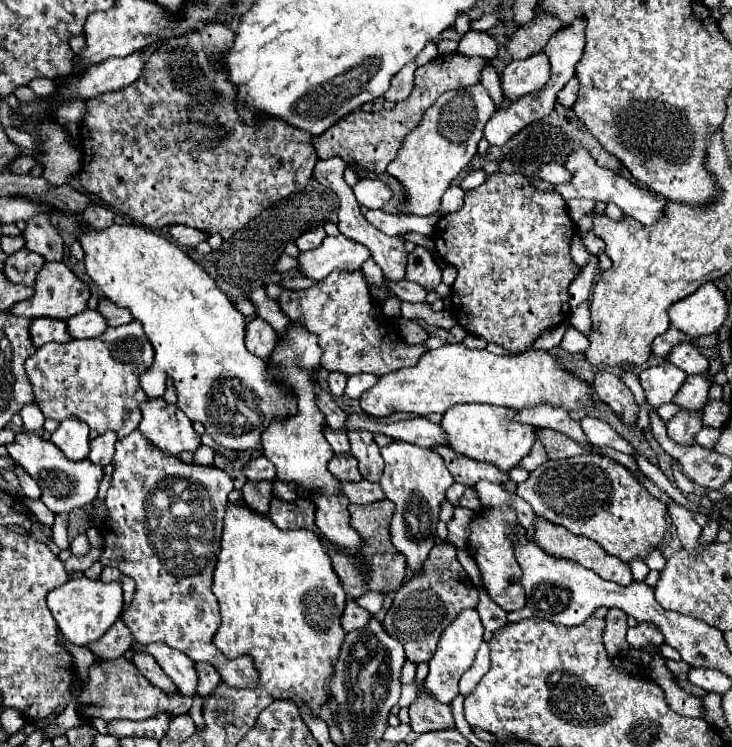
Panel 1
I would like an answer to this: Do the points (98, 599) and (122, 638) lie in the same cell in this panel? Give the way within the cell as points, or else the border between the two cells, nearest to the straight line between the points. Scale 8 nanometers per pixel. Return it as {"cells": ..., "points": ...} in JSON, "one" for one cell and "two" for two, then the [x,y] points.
{"cells":"two","points":[[88,647],[89,644],[100,640],[109,631],[109,628],[120,619]]}

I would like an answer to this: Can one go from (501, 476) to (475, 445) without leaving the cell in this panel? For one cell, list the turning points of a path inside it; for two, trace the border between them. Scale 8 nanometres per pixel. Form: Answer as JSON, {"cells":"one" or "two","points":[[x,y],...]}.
{"cells":"two","points":[[448,445],[455,452],[473,458],[473,460],[490,462],[501,470],[509,471]]}

